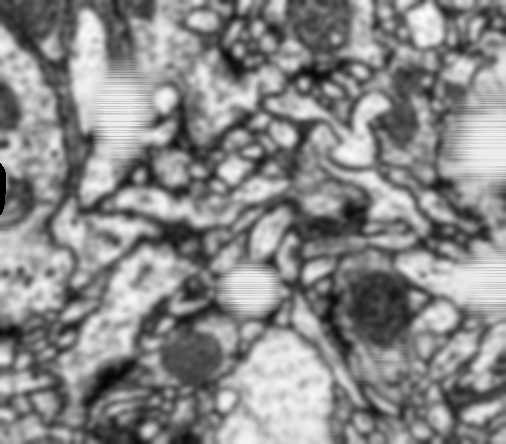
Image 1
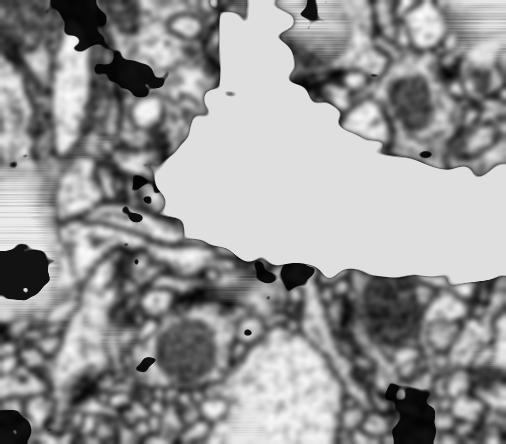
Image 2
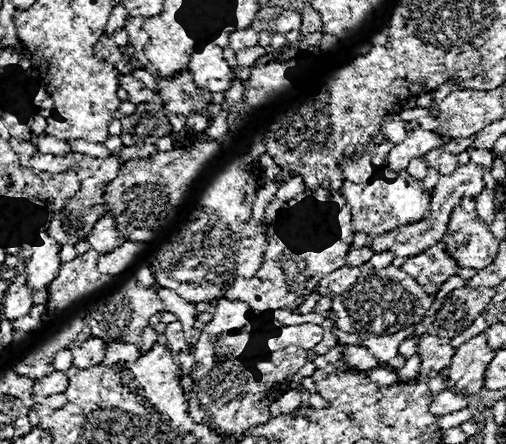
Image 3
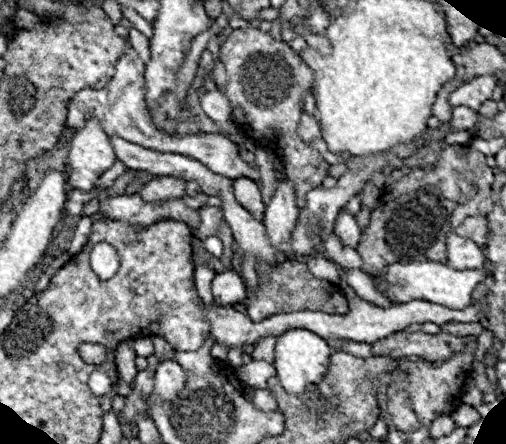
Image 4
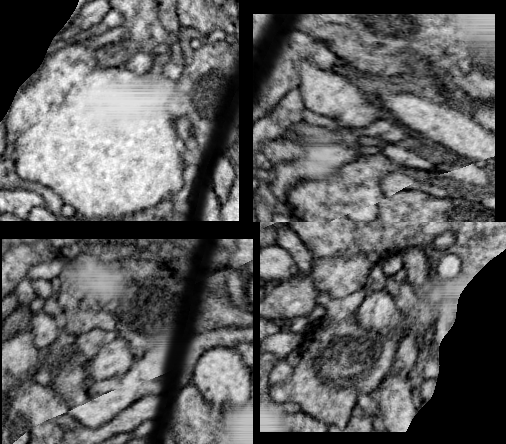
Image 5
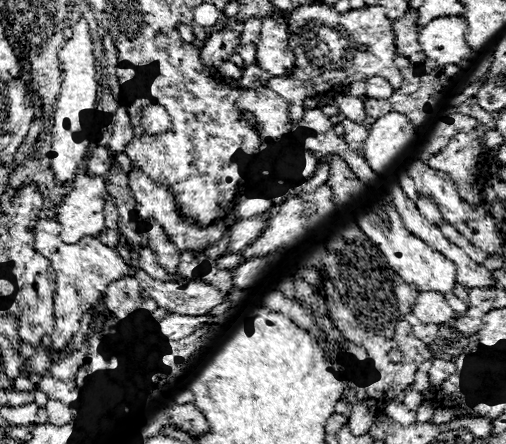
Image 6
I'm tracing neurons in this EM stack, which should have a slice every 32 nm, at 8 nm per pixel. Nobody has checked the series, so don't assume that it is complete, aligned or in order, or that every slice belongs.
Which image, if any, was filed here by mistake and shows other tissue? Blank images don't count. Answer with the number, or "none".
3

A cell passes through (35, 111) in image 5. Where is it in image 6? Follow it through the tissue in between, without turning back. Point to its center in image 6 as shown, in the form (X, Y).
(264, 407)

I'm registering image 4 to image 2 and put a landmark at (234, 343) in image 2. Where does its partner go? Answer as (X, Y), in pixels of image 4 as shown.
(302, 110)

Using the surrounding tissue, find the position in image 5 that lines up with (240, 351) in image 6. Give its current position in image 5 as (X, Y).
(151, 148)

